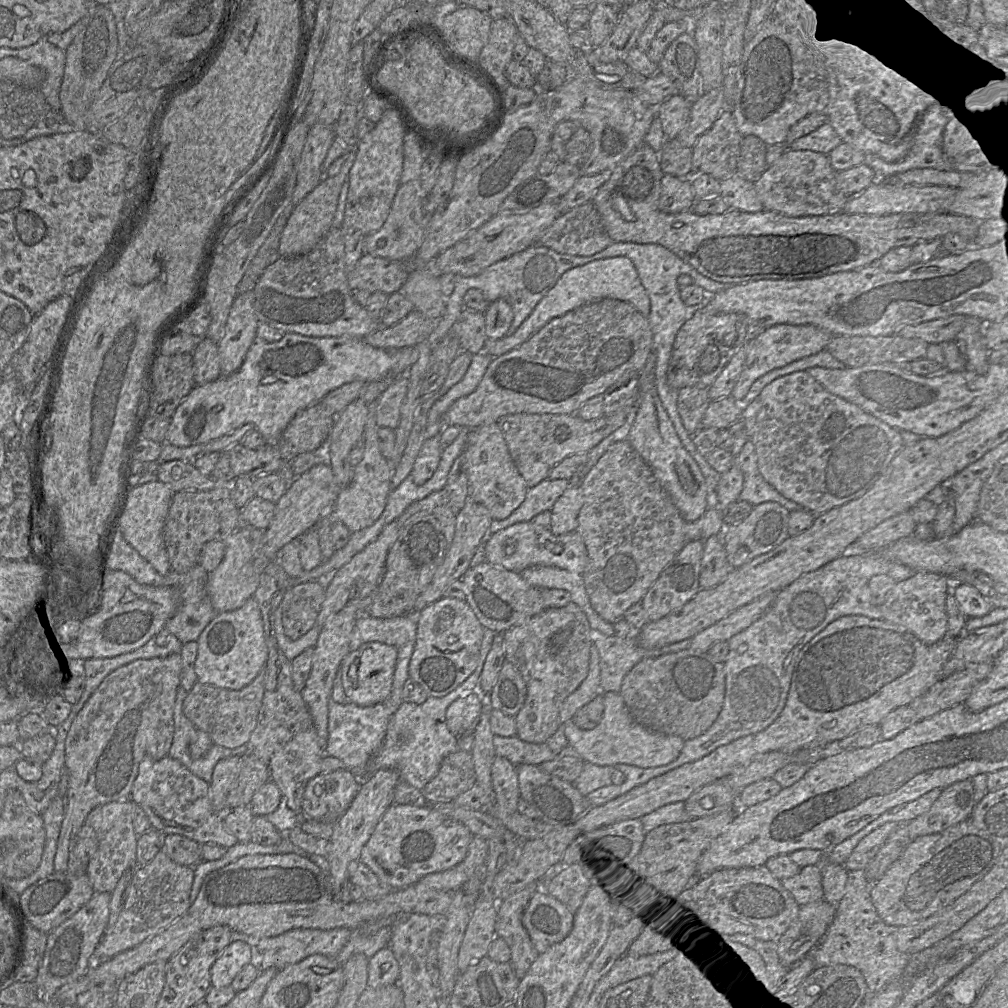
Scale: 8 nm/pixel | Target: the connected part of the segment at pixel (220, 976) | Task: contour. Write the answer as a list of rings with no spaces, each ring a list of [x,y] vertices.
[[[241,940],[232,941],[212,966],[212,986],[230,986],[239,971],[251,962],[251,958],[252,951],[248,943]]]

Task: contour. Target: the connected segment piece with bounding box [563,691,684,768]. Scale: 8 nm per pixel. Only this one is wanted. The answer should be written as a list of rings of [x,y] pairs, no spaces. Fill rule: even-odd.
[[[605,692],[604,711],[600,722],[591,730],[580,729],[573,719],[563,724],[563,731],[571,746],[585,762],[597,765],[625,763],[642,768],[657,767],[670,763],[680,753],[684,740],[679,736],[666,735],[649,730],[634,720],[619,692]]]

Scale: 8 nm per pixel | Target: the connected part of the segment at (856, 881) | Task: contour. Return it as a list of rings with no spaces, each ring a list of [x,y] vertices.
[[[864,870],[849,871],[846,891],[839,902],[834,921],[822,941],[809,954],[815,967],[849,965],[863,974],[869,994],[903,977],[911,954],[899,950],[897,927],[885,924],[870,897],[871,883]]]

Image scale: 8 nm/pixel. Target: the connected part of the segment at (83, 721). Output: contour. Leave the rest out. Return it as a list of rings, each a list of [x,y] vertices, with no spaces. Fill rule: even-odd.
[[[180,653],[165,658],[138,659],[108,674],[77,713],[65,740],[65,768],[68,773],[66,812],[61,824],[54,859],[56,872],[87,874],[88,863],[75,855],[77,834],[89,812],[100,805],[130,798],[138,766],[144,758],[160,760],[168,755],[174,734],[173,711],[180,687]]]

